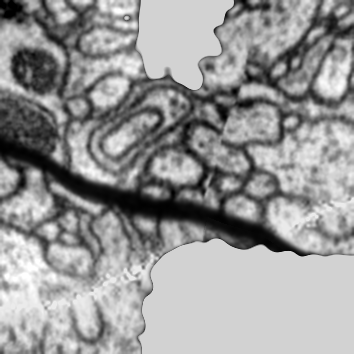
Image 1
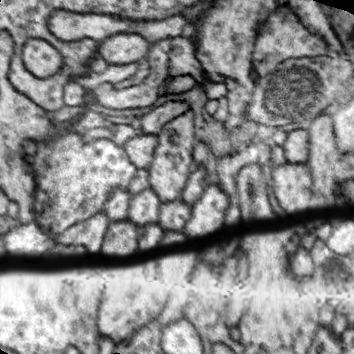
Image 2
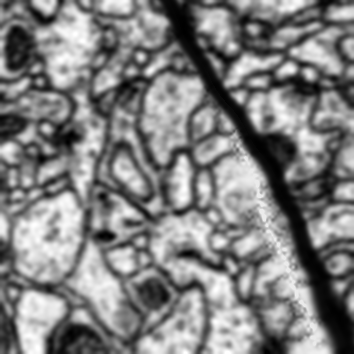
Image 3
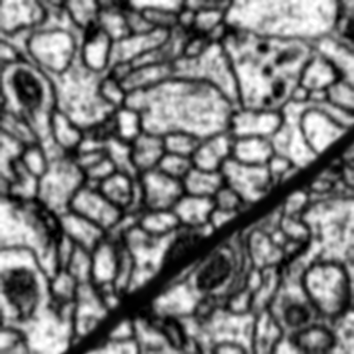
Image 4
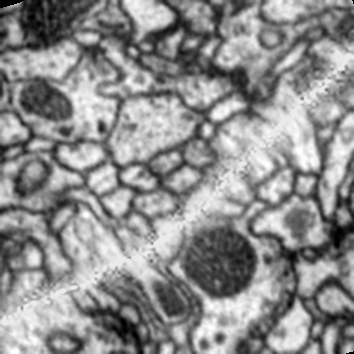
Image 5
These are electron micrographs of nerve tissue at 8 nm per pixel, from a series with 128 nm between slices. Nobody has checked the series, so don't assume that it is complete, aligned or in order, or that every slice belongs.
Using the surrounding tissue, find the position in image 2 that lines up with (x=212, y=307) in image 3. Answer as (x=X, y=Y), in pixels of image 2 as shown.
(x=243, y=51)

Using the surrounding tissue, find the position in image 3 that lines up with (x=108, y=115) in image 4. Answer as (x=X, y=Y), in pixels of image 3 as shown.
(x=178, y=64)

